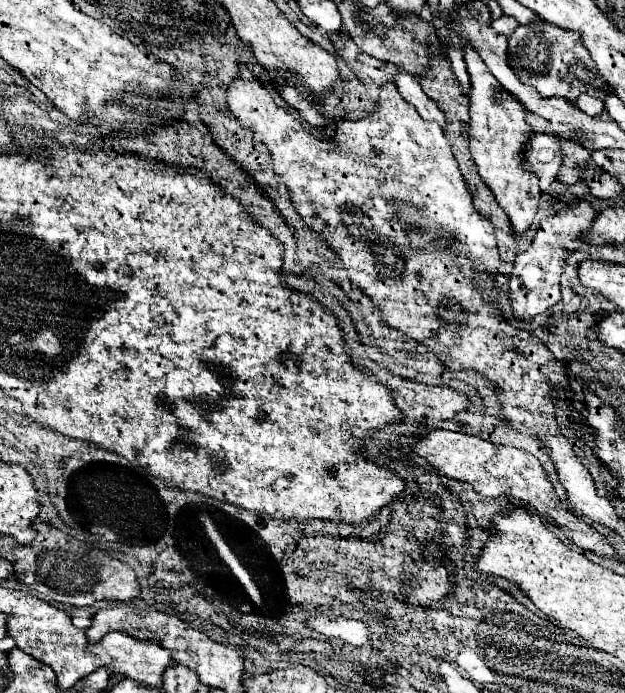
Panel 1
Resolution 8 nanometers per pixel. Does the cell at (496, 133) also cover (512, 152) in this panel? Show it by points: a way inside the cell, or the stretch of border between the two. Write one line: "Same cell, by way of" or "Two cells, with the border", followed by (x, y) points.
Same cell, by way of (513, 146)

